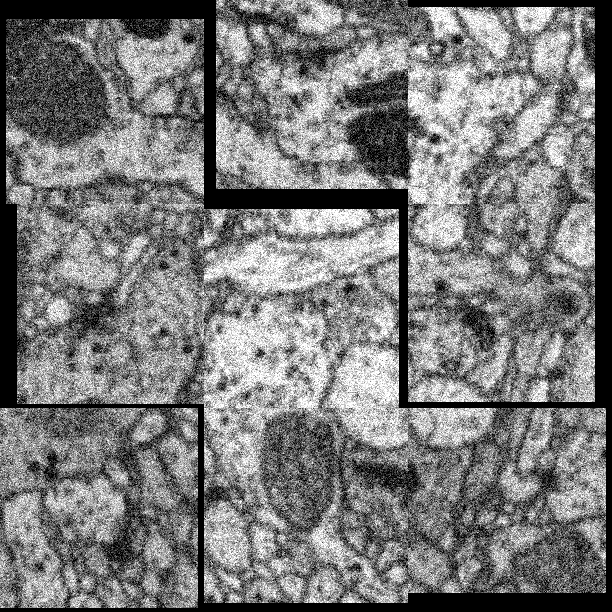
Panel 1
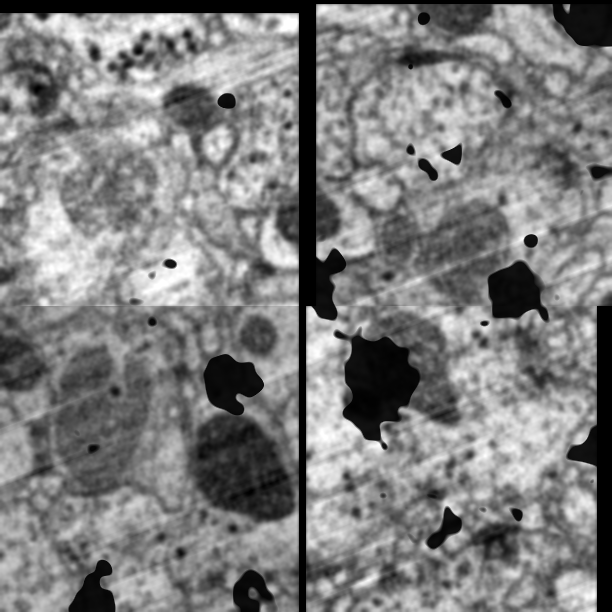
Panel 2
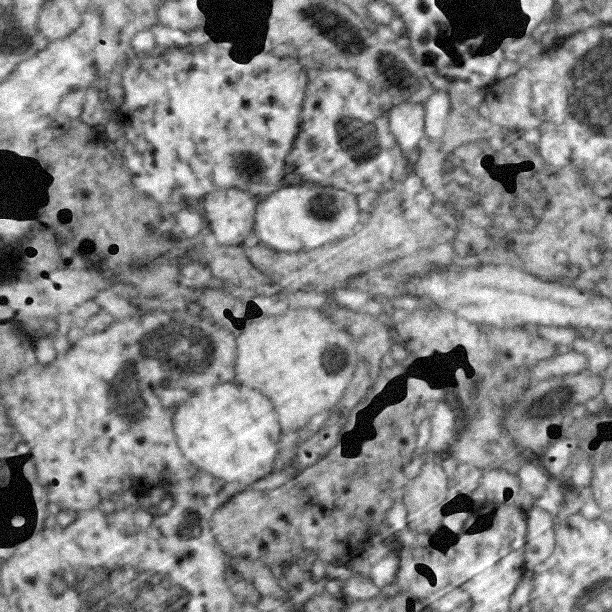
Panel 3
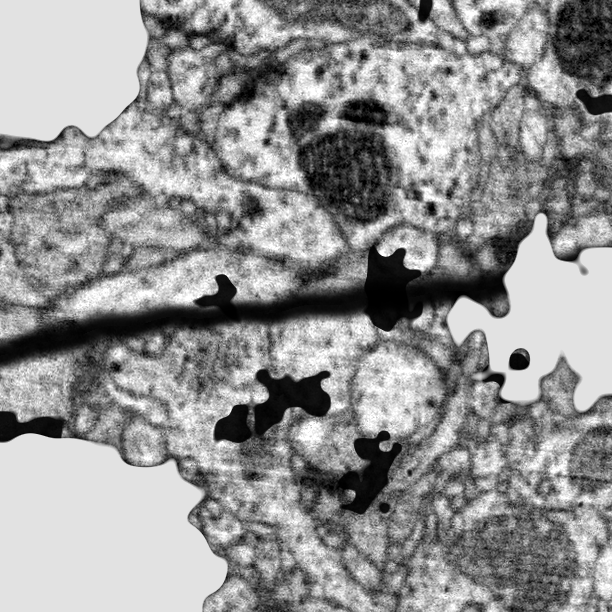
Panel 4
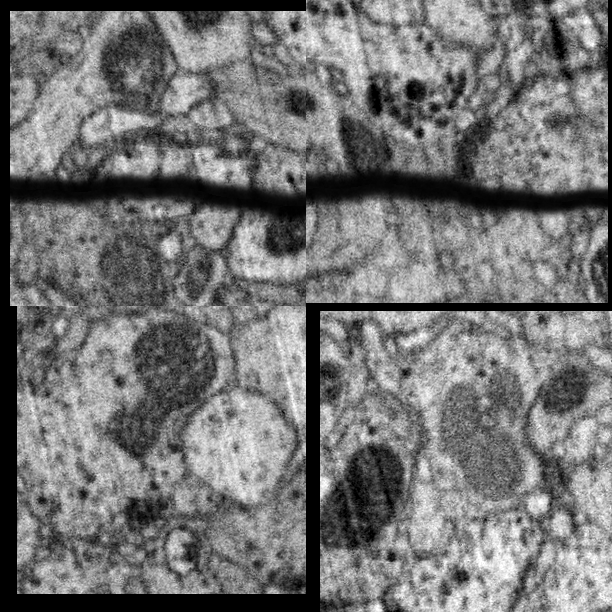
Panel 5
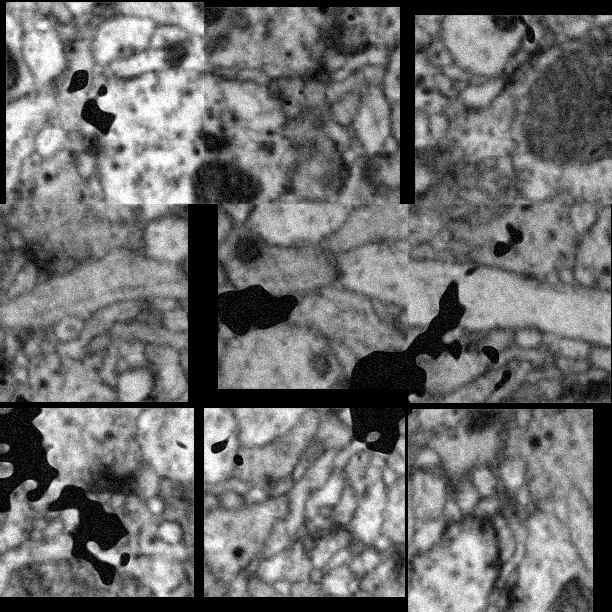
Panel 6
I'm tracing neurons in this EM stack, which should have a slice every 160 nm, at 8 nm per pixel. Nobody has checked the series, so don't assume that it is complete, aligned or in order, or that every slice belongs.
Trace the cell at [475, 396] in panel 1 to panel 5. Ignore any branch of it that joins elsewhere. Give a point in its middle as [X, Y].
[240, 444]

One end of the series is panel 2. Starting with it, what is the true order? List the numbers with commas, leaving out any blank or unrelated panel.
2, 5, 3, 6, 4, 1

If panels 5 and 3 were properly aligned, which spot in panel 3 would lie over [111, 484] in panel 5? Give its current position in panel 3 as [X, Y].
[115, 463]

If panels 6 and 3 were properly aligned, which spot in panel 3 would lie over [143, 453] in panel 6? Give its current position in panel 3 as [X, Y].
[170, 448]

